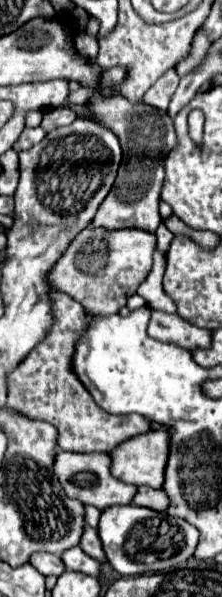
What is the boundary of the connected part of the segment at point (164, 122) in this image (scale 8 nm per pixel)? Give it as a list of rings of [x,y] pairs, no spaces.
[[[102,93],[90,97],[90,103],[94,107],[94,117],[102,119],[102,123],[106,123],[106,127],[120,137],[120,145],[124,151],[116,183],[98,207],[90,225],[104,229],[134,227],[156,233],[162,223],[162,217],[158,213],[158,201],[164,179],[164,157],[176,143],[176,133],[170,125],[170,117],[166,115],[166,111],[154,111],[154,107],[146,107],[144,103],[140,103],[138,107],[130,107],[126,99],[104,97]]]

